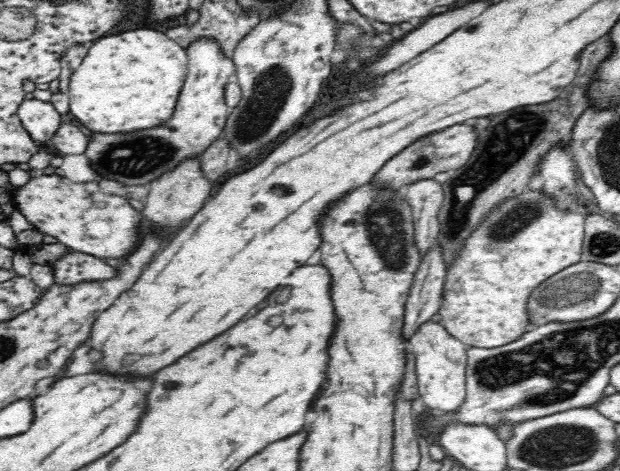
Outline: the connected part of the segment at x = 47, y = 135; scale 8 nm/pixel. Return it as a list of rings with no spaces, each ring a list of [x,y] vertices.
[[[38,99],[25,100],[17,112],[24,130],[36,144],[45,145],[54,138],[62,121],[52,103],[42,103]]]

